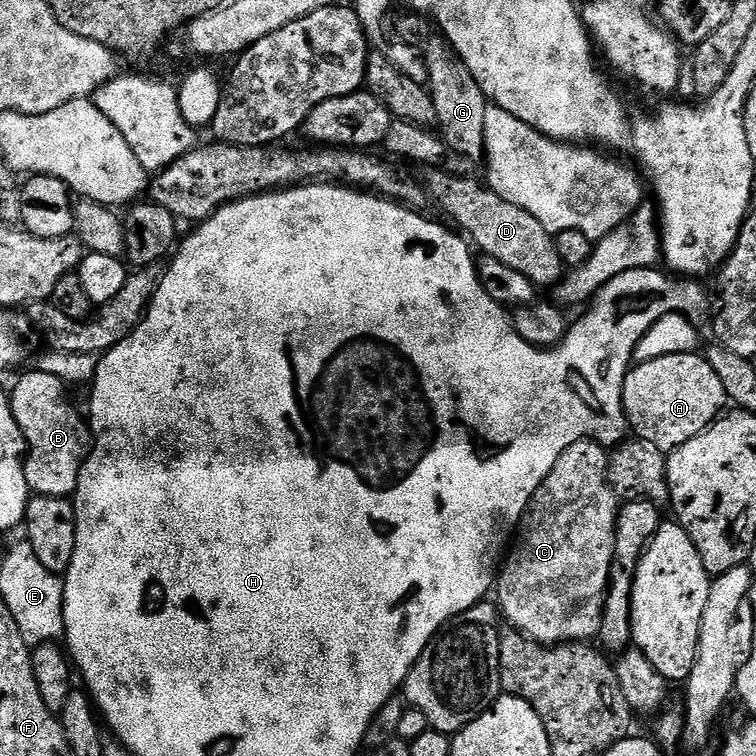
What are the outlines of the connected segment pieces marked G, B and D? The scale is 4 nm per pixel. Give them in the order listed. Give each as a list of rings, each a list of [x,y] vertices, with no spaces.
[[[429,35],[422,48],[424,65],[428,71],[426,87],[434,98],[434,110],[438,110],[435,127],[448,145],[449,153],[456,155],[457,152],[468,160],[483,161],[486,146],[486,110],[490,107],[490,102],[484,97],[482,86],[474,82],[470,66],[462,62],[460,55],[453,50],[451,42],[444,39],[443,35],[435,35]]]
[[[31,370],[10,388],[12,413],[24,435],[27,448],[24,473],[29,493],[37,496],[71,497],[78,474],[90,451],[90,424],[68,401],[69,389],[54,374]]]
[[[432,166],[427,169],[428,172],[422,179],[423,187],[426,189],[427,195],[444,210],[449,216],[447,219],[483,255],[492,258],[498,258],[506,266],[511,266],[514,270],[518,270],[518,274],[522,274],[526,278],[530,278],[530,282],[537,286],[549,284],[555,286],[560,283],[565,275],[566,266],[562,262],[562,258],[558,258],[558,250],[556,249],[556,241],[553,233],[546,230],[546,226],[542,226],[542,222],[538,222],[538,218],[534,218],[534,214],[526,214],[526,210],[522,210],[522,206],[514,206],[514,202],[506,202],[506,198],[498,198],[498,194],[494,194],[494,190],[488,187],[487,183],[471,180],[468,176],[455,176],[452,172],[443,172],[445,169],[440,166]]]

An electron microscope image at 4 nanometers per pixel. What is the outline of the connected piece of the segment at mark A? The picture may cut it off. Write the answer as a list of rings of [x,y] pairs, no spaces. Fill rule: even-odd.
[[[695,352],[636,364],[624,379],[624,413],[629,429],[639,439],[654,442],[665,454],[705,432],[725,411],[724,404],[726,393],[718,374],[703,355]]]

